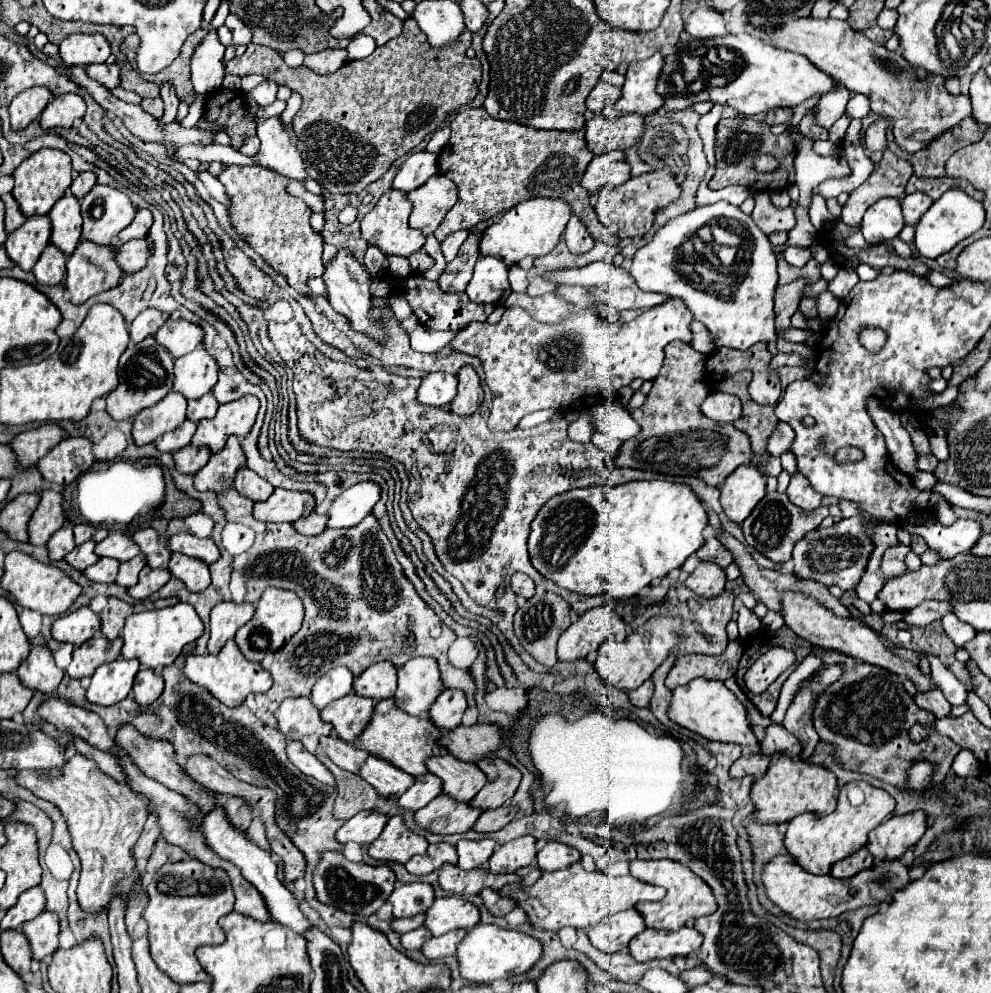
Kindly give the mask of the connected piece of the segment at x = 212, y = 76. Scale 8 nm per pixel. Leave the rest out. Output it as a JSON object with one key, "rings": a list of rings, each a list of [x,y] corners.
{"rings":[[[209,29],[207,37],[195,47],[191,57],[191,81],[193,89],[201,95],[209,95],[221,87],[223,81],[223,53],[225,45],[217,37],[217,29]]]}

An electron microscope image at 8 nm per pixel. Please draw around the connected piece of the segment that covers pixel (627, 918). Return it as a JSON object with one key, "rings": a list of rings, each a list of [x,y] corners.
{"rings":[[[627,909],[617,915],[611,915],[589,929],[591,943],[605,951],[617,953],[629,945],[629,941],[645,929],[645,921],[637,909]]]}

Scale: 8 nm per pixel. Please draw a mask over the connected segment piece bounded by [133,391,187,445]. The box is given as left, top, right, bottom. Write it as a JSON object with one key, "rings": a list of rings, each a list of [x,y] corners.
{"rings":[[[167,393],[159,403],[153,407],[143,409],[133,423],[133,441],[137,445],[153,443],[157,441],[163,433],[173,431],[179,423],[183,423],[185,417],[185,405],[187,399],[179,397],[179,393]]]}

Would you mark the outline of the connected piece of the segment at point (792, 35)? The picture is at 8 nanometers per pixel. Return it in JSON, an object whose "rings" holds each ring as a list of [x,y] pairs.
{"rings":[[[809,15],[803,19],[785,21],[783,25],[769,29],[753,27],[753,31],[777,49],[805,55],[813,65],[829,73],[849,91],[867,95],[871,99],[873,113],[893,121],[895,141],[909,153],[927,147],[933,137],[939,137],[971,115],[969,95],[951,95],[945,89],[941,77],[915,77],[915,69],[903,61],[899,51],[889,51],[887,47],[869,41],[863,33],[853,31],[847,21],[837,21],[831,17],[815,19]]]}

